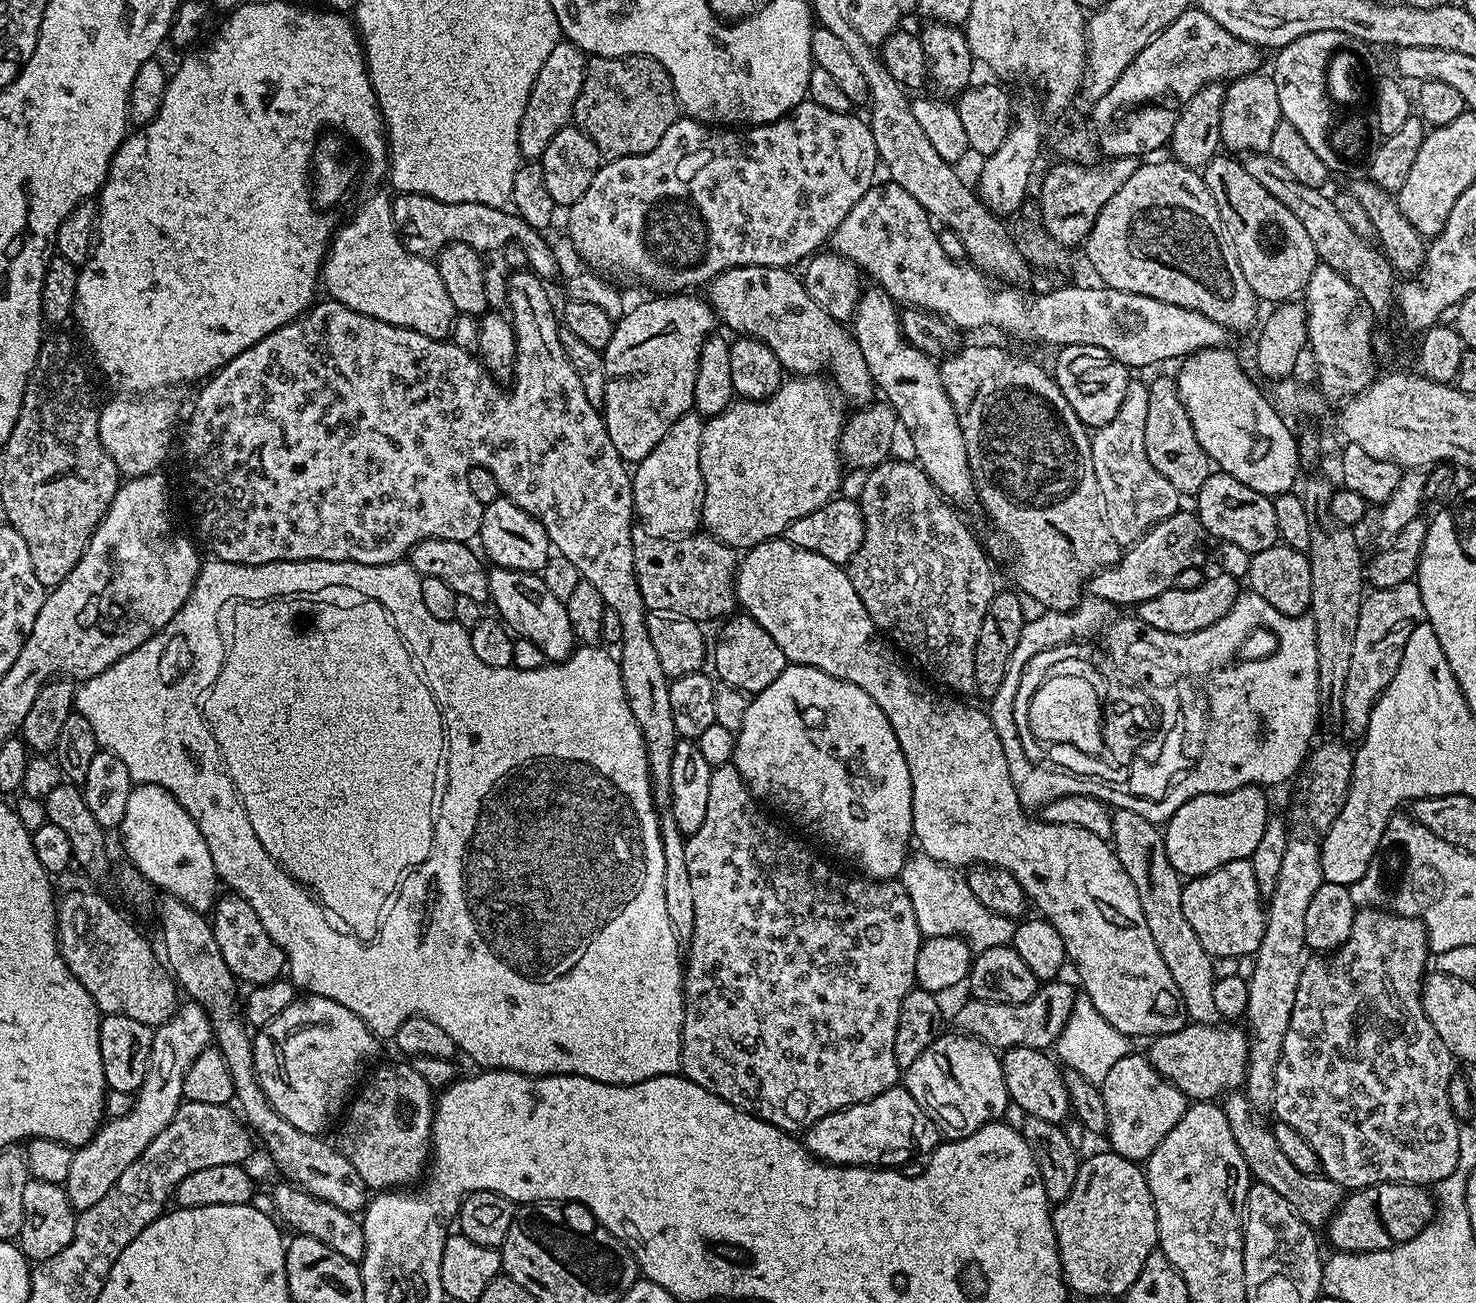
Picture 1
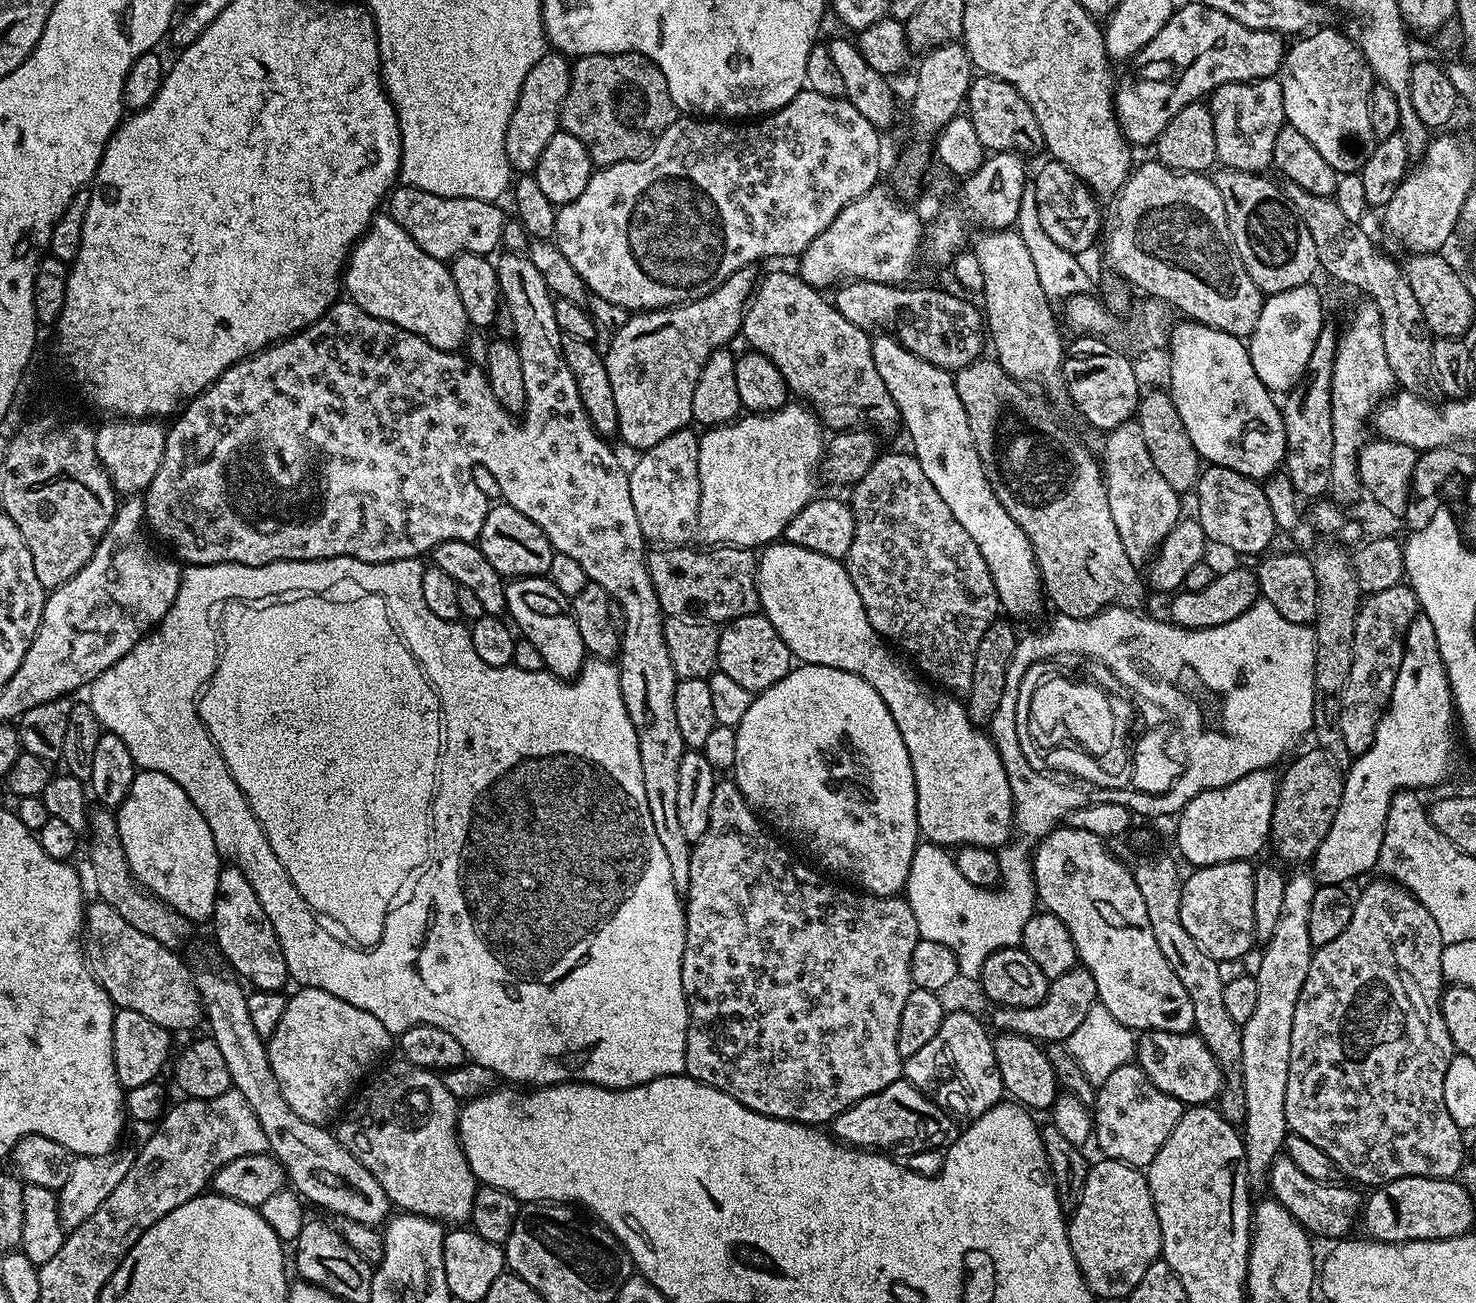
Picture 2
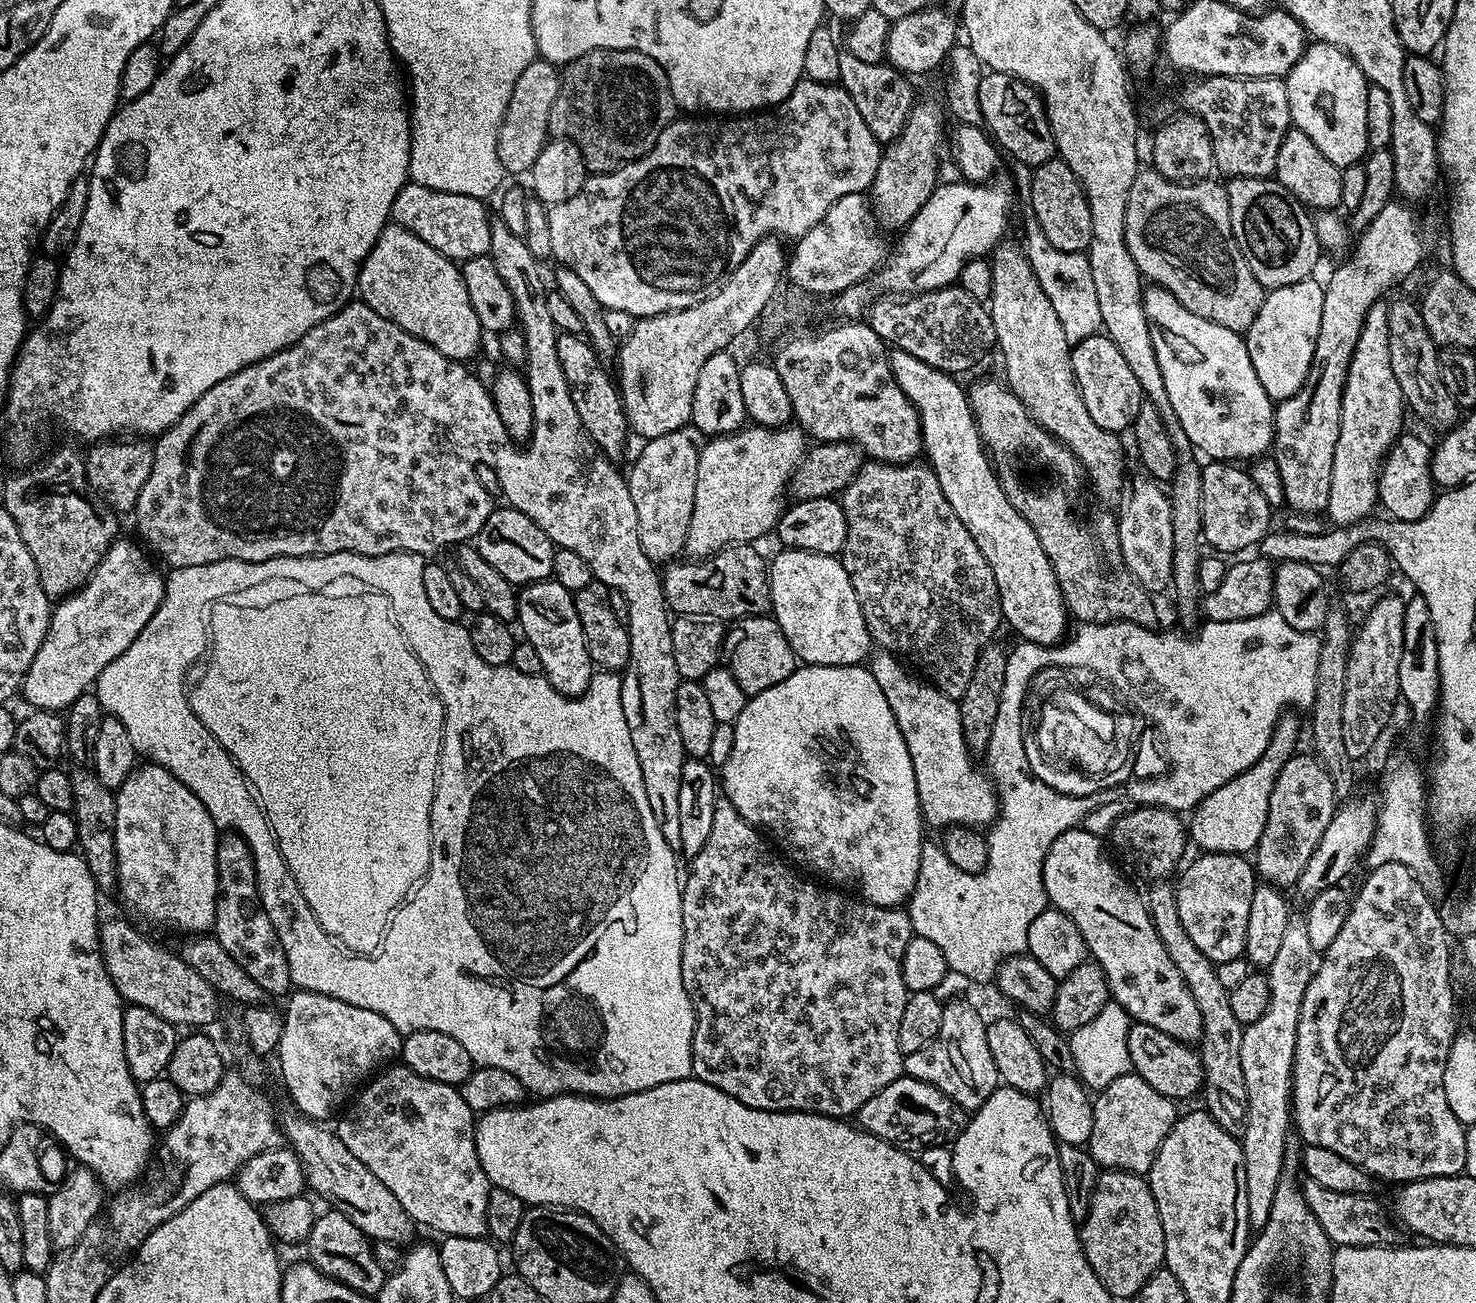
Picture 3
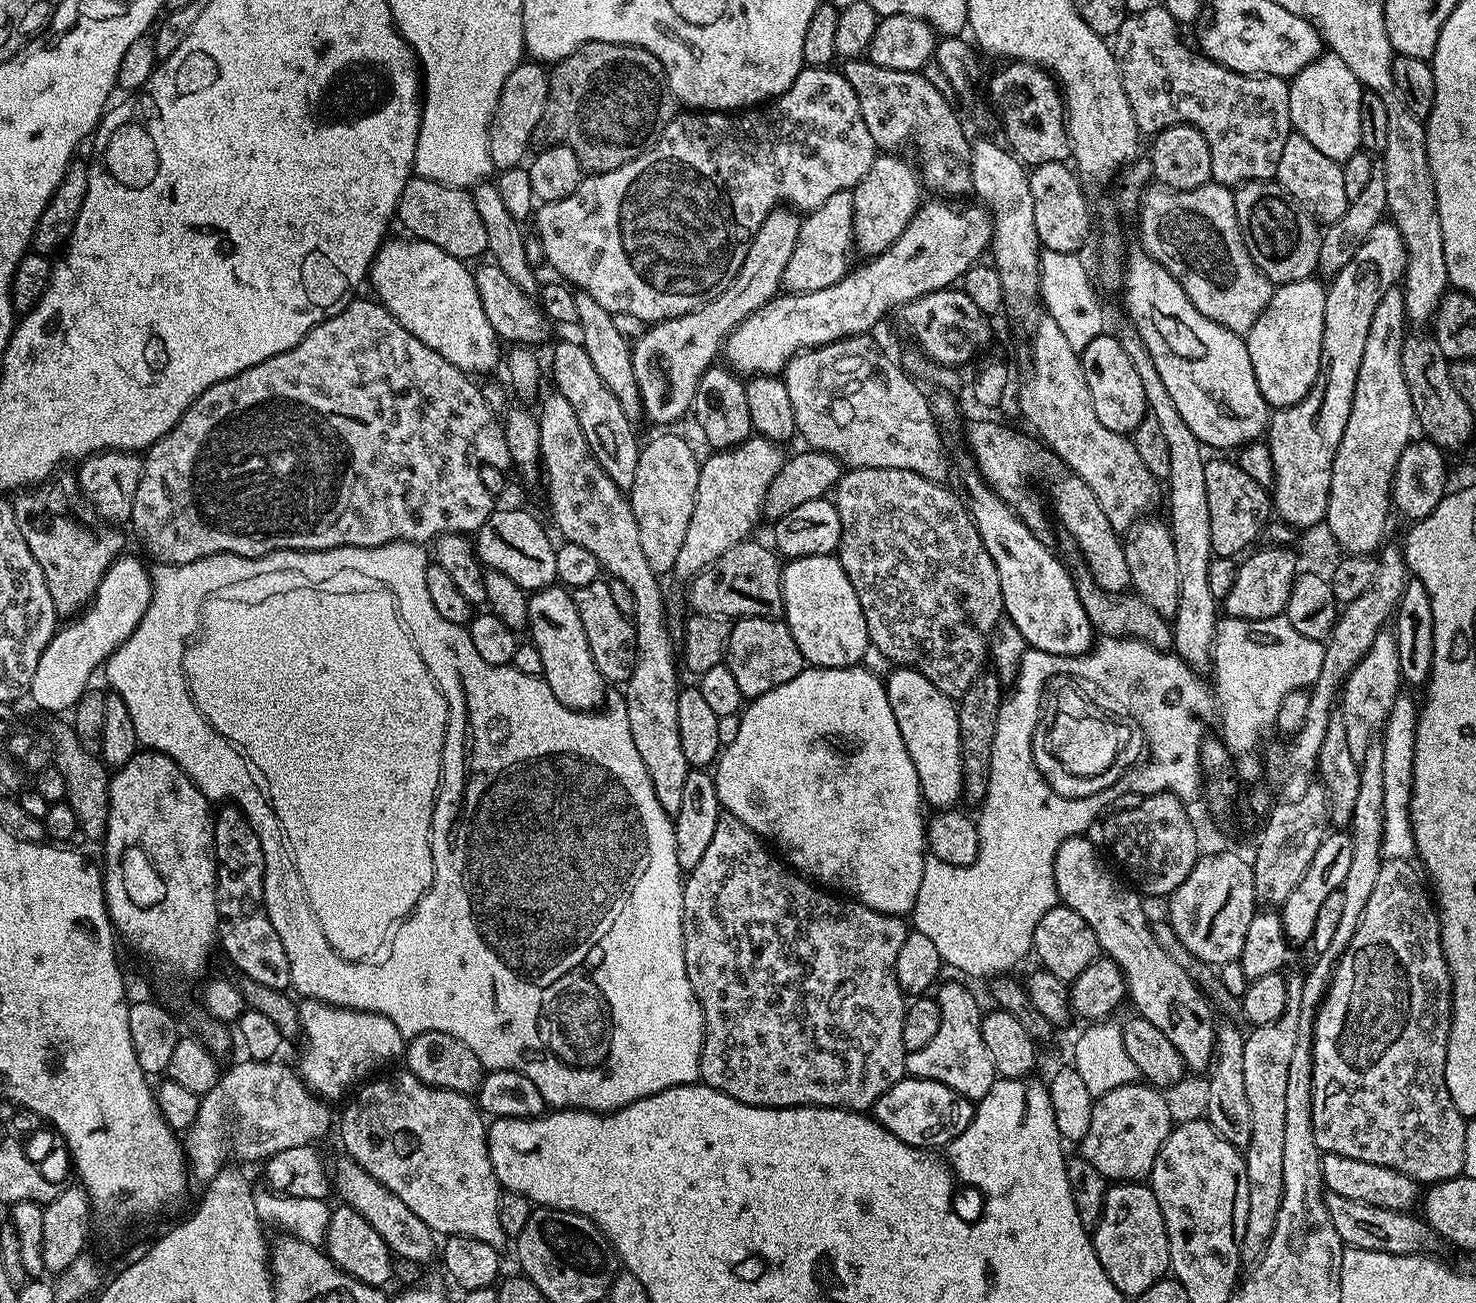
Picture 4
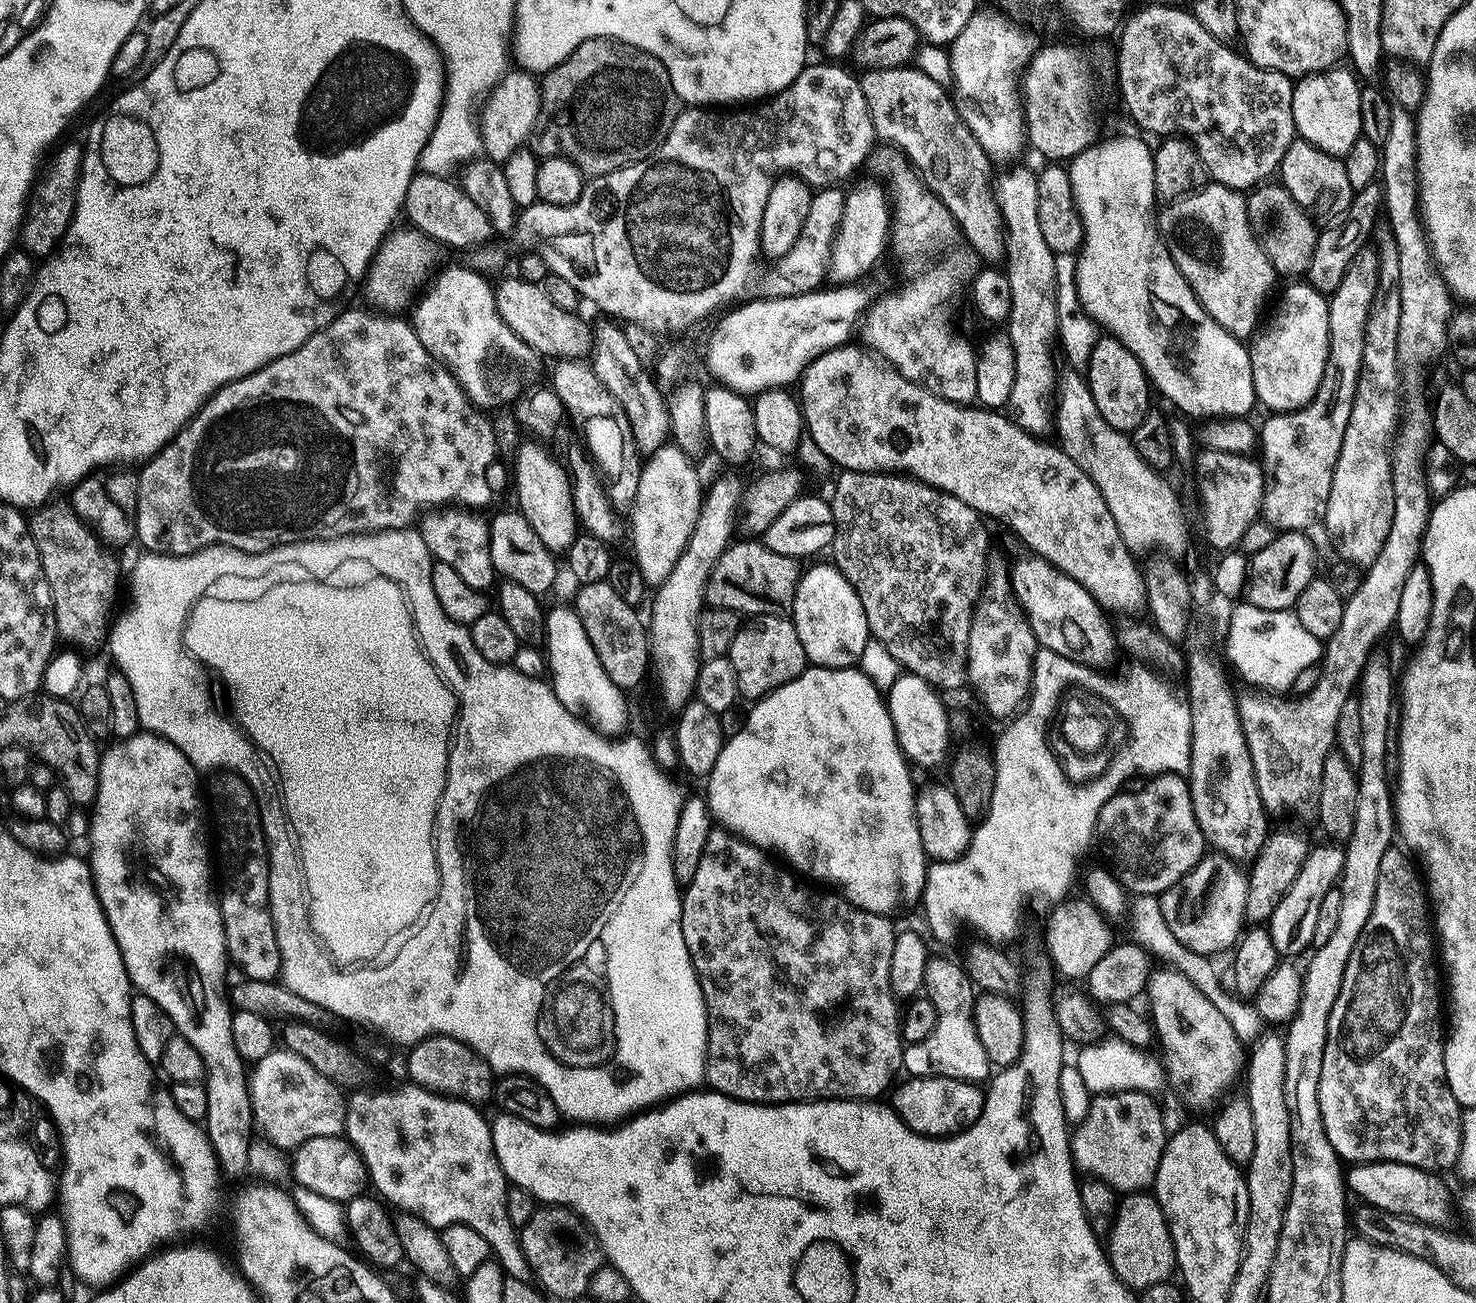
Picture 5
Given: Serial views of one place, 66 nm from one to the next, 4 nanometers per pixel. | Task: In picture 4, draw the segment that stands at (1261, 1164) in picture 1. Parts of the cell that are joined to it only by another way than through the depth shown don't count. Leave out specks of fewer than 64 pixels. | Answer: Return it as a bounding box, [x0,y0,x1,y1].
[1324,1192,1442,1256]

